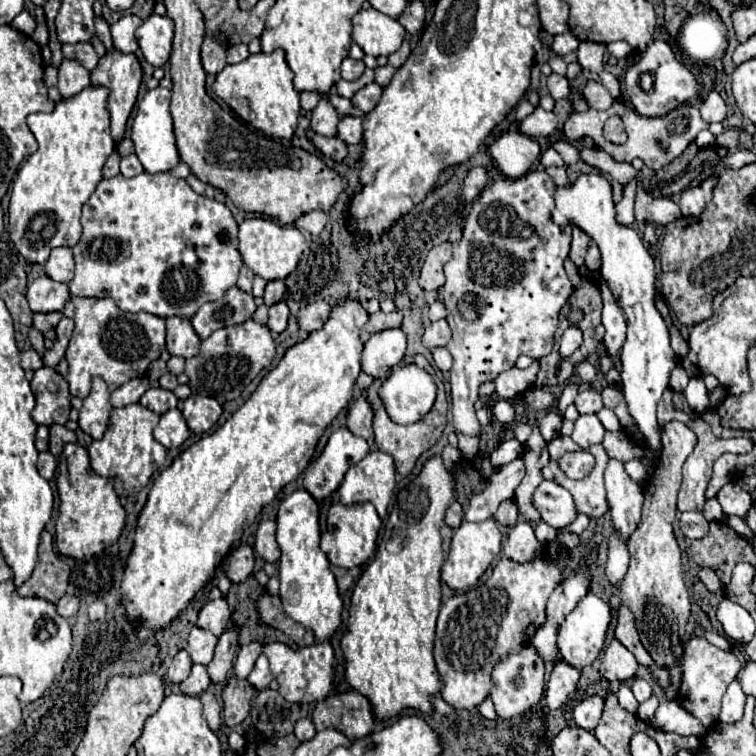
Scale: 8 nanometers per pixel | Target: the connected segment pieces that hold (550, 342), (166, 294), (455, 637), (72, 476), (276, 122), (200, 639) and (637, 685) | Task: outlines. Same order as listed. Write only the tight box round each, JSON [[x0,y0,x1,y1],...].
[[438,171,574,437],[68,173,244,319],[434,557,564,709],[56,443,124,559],[214,49,300,139],[188,627,218,665],[632,677,652,703]]

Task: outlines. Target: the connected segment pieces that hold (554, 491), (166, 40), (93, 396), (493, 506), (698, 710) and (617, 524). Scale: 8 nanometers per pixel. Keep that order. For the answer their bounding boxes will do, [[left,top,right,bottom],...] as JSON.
[[532,481,576,529],[136,13,174,67],[80,377,112,439],[464,457,526,522],[676,637,742,727],[606,459,642,539]]

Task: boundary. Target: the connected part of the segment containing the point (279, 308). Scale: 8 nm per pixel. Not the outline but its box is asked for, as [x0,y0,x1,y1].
[266,301,290,335]

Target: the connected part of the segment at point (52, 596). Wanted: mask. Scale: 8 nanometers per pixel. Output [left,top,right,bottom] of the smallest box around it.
[17,531,70,603]

